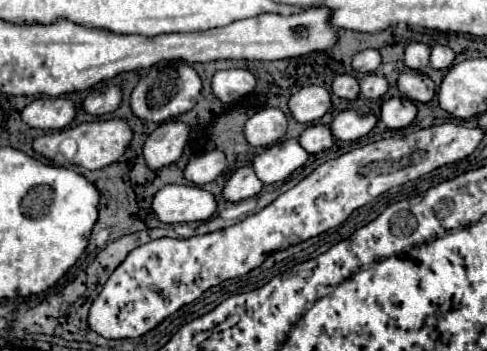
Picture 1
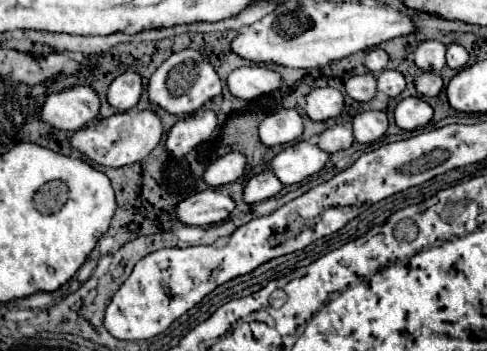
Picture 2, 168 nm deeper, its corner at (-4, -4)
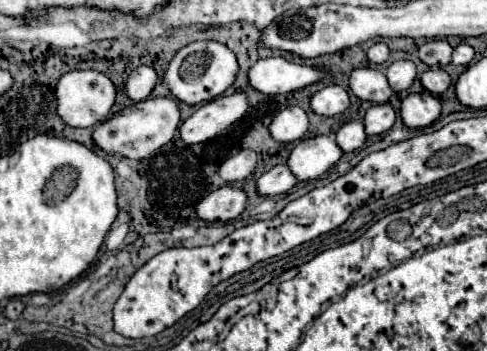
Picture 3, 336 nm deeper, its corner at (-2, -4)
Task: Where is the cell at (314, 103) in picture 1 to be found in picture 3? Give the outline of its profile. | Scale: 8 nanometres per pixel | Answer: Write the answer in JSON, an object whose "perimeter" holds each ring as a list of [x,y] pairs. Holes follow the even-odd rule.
{"perimeter":[[[327,85],[311,97],[311,111],[321,117],[335,117],[349,107],[349,95],[339,85]]]}

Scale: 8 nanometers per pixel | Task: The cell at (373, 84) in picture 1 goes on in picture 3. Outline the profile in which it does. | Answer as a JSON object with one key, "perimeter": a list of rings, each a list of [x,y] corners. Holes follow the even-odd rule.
{"perimeter":[[[395,61],[385,71],[389,87],[395,93],[409,89],[411,83],[413,83],[413,79],[415,79],[415,75],[417,75],[417,71],[415,71],[415,65],[411,61]]]}

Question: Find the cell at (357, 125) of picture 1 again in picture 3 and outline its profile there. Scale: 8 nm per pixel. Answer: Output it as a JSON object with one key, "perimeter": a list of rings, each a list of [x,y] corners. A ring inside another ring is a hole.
{"perimeter":[[[383,103],[383,105],[373,105],[367,109],[365,113],[365,133],[367,137],[373,137],[373,135],[381,135],[385,131],[391,129],[391,125],[395,123],[395,111],[389,103]]]}

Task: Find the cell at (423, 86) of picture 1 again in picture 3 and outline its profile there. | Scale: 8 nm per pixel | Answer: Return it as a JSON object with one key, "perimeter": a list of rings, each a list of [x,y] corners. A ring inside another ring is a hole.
{"perimeter":[[[431,67],[421,75],[421,83],[429,93],[441,95],[451,85],[451,77],[441,67]]]}

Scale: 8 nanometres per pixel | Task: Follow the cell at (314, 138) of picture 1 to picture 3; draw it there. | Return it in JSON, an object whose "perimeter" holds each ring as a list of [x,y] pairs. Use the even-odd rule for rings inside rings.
{"perimeter":[[[349,121],[343,127],[339,127],[335,133],[335,143],[343,153],[359,149],[365,143],[365,139],[367,135],[363,131],[363,121]]]}

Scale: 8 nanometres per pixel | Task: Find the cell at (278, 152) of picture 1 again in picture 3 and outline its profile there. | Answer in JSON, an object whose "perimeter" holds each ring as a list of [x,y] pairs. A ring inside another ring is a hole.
{"perimeter":[[[321,135],[297,143],[287,159],[287,167],[297,177],[297,181],[313,181],[333,167],[341,155],[343,153],[335,139]]]}

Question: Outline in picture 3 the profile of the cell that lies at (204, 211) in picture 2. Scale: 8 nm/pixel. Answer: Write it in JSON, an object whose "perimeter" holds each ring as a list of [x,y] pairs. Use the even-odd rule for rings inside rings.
{"perimeter":[[[219,187],[213,193],[209,193],[207,197],[203,197],[195,211],[199,215],[199,219],[215,223],[215,221],[231,221],[235,217],[239,217],[239,213],[245,209],[247,197],[241,189],[235,187]]]}

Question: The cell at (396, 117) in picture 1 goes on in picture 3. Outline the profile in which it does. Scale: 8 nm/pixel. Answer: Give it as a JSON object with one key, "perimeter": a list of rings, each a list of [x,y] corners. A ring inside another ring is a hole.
{"perimeter":[[[427,91],[413,93],[413,95],[407,95],[401,101],[399,113],[401,113],[401,119],[403,119],[403,123],[407,127],[423,129],[423,127],[431,125],[439,117],[441,103]]]}

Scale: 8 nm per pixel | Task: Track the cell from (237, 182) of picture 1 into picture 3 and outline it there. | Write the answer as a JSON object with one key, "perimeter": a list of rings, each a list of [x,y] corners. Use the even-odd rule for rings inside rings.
{"perimeter":[[[275,165],[271,171],[263,173],[257,179],[257,193],[263,197],[281,195],[281,193],[287,193],[295,183],[297,183],[297,179],[287,169],[287,165]]]}

